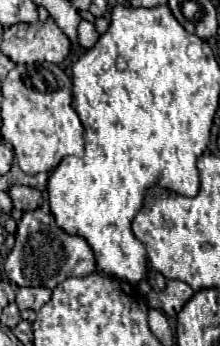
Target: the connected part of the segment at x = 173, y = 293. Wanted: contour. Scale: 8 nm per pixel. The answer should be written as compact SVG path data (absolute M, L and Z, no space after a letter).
M168 280L164 290L148 294L146 298L148 298L148 306L150 308L158 308L166 316L174 318L182 310L182 306L192 298L192 294L194 294L194 290L186 282Z

